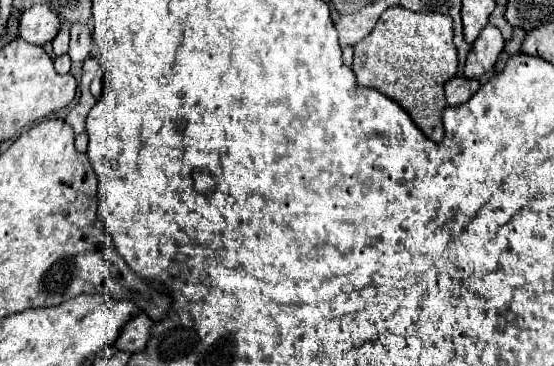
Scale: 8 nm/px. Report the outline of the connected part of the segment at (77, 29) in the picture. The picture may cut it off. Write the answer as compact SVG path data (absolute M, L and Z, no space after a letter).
M73 22L71 24L71 44L69 44L69 56L73 62L83 62L91 54L91 32L87 24Z

